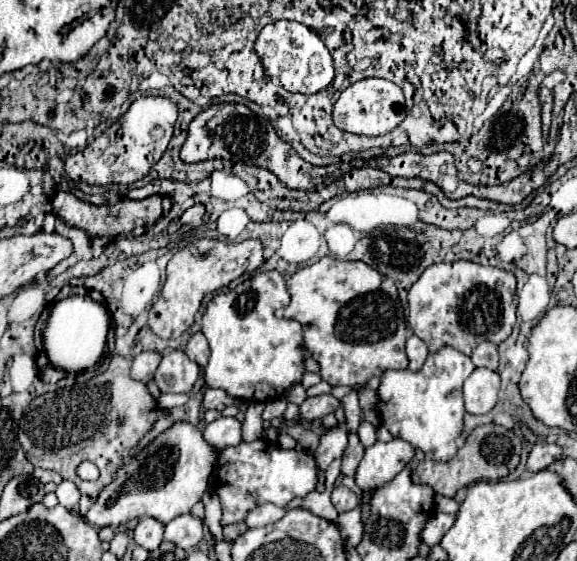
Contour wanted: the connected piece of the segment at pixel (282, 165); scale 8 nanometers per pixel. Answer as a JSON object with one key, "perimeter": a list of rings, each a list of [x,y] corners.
{"perimeter":[[[219,103],[211,105],[209,109],[203,109],[189,125],[187,141],[181,149],[181,159],[185,163],[199,163],[205,159],[229,159],[239,161],[245,165],[257,165],[263,169],[269,169],[279,177],[279,181],[289,189],[305,189],[305,191],[317,191],[321,187],[331,185],[333,181],[341,179],[347,171],[351,171],[351,163],[339,163],[339,165],[327,165],[327,167],[315,167],[307,161],[303,161],[289,143],[277,137],[275,129],[267,119],[261,119],[245,105],[233,105],[233,103]]]}

